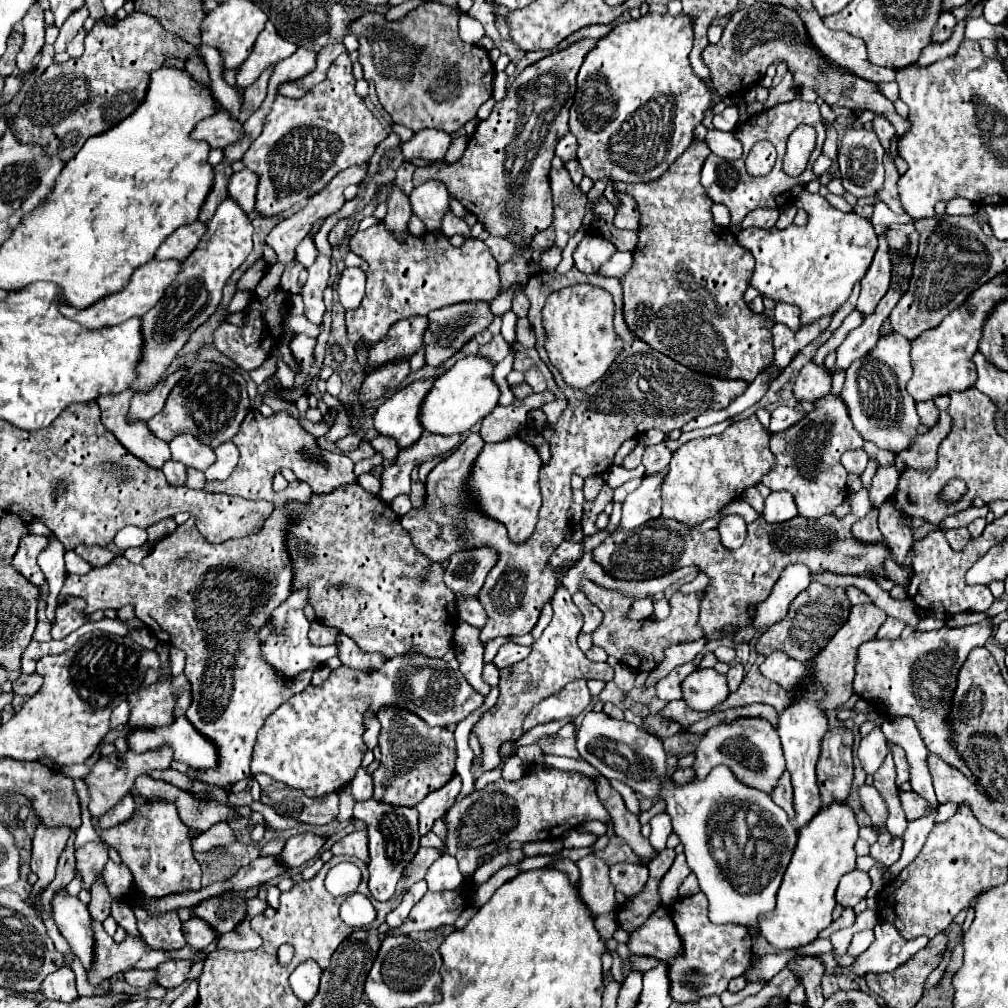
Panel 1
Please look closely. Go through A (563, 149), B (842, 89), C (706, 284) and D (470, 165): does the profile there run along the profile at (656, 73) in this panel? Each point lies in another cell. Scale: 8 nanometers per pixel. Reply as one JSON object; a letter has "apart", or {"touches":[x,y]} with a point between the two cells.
{"A":{"touches":[577,143]},"B":{"touches":[712,88]},"C":{"touches":[665,171]},"D":{"touches":[575,85]}}

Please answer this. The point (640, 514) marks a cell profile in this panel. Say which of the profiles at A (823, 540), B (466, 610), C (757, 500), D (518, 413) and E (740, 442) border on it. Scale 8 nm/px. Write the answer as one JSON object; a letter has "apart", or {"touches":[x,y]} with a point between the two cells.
{"A":{"touches":[638,526]},"B":"apart","C":"apart","D":"apart","E":{"touches":[660,491]}}

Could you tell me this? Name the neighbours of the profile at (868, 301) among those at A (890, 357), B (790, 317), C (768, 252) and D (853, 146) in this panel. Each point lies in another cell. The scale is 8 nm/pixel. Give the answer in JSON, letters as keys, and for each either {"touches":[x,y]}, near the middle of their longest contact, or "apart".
{"A":"apart","B":"apart","C":{"touches":[872,258]},"D":"apart"}

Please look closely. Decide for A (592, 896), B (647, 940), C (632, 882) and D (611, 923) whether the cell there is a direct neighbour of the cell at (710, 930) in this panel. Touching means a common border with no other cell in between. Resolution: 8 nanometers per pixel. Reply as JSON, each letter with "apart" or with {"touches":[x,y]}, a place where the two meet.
{"A":"apart","B":{"touches":[679,936]},"C":"apart","D":"apart"}

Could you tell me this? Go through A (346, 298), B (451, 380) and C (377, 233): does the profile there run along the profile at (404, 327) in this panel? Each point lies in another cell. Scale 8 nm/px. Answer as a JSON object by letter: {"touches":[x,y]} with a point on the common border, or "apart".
{"A":"apart","B":"apart","C":{"touches":[396,322]}}

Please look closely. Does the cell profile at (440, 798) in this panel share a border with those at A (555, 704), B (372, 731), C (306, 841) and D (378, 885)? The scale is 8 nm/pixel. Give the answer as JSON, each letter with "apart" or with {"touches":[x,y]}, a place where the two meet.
{"A":"apart","B":"apart","C":"apart","D":{"touches":[418,821]}}

